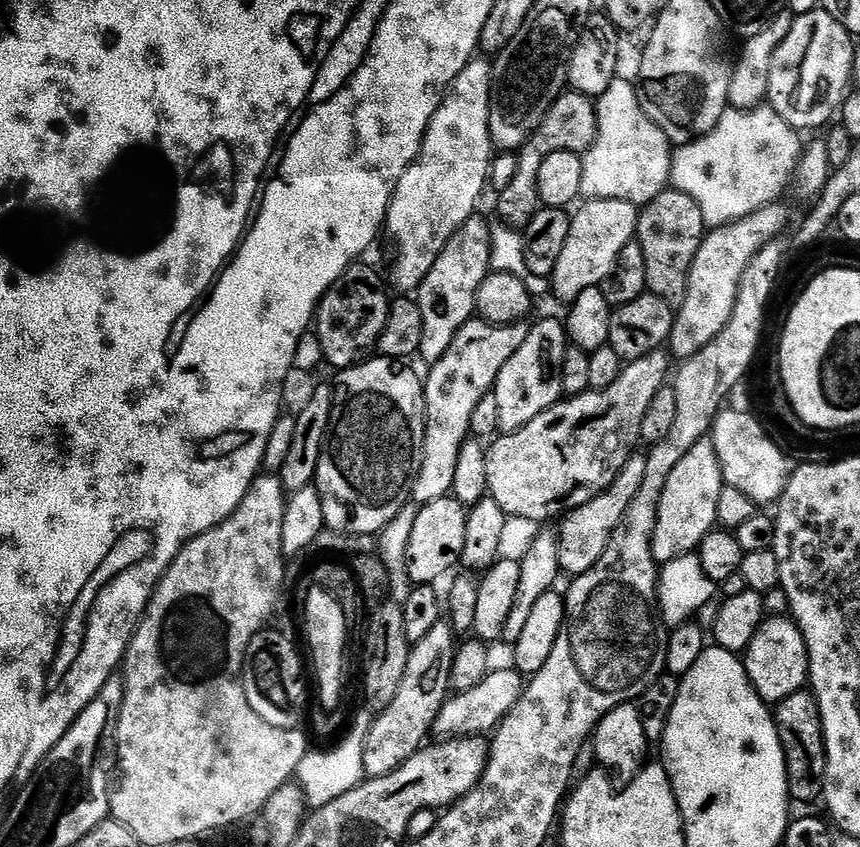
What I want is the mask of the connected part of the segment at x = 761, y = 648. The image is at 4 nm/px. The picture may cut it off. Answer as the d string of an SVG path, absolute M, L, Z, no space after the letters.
M787 615L770 616L761 619L756 625L755 632L746 644L748 653L743 653L742 659L757 692L765 701L775 702L805 687L808 678L808 651L795 620Z

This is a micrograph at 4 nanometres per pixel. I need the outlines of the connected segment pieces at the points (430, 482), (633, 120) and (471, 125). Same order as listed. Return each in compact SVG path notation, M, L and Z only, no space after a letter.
M470 318L468 321L459 328L454 334L454 338L450 342L450 346L441 356L435 357L432 369L428 372L428 380L423 381L422 384L422 395L424 398L424 415L426 417L426 423L422 429L422 443L418 448L418 467L414 472L414 484L416 480L416 496L417 501L423 502L425 500L433 500L434 498L438 498L439 496L447 496L449 493L453 491L453 482L454 482L454 474L455 468L458 466L458 456L461 449L465 447L466 442L464 442L464 435L467 437L469 435L469 424L471 422L471 414L474 413L474 408L477 406L479 400L484 396L485 393L489 391L495 385L496 375L500 373L502 370L502 366L506 362L506 358L510 358L510 354L516 348L517 344L521 344L524 341L524 333L525 329L523 327L516 328L520 326L509 326L507 323L493 323L490 320L486 320L483 318Z
M617 78L596 100L596 138L588 151L583 153L581 193L588 198L618 198L619 200L639 201L639 196L651 198L669 183L672 171L673 145L668 145L665 129L651 115L645 114L645 105L637 85L623 78Z
M480 59L469 60L468 65L456 75L456 81L450 85L434 118L428 123L420 152L400 175L400 181L392 192L392 200L388 203L386 232L388 228L396 243L396 280L404 287L401 289L412 290L419 285L449 237L473 215L472 210L484 192L488 167L492 164L492 142L494 144L494 136L488 129L492 109L492 64Z

